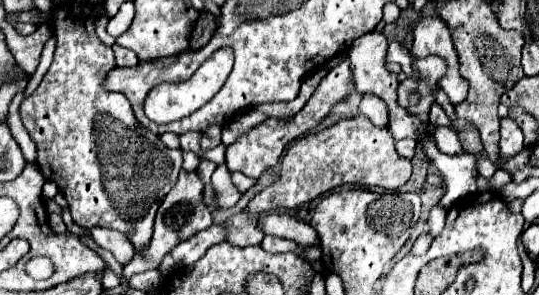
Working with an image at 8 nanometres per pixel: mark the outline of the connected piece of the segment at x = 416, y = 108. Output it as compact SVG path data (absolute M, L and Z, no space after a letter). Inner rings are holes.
M428 55L424 59L412 57L412 69L414 73L418 73L418 77L406 77L398 85L398 105L402 105L410 115L418 117L422 123L430 123L428 113L440 89L438 81L442 79L442 75L446 75L446 61L438 55ZM412 89L418 89L422 93L418 105L408 103L408 91Z

